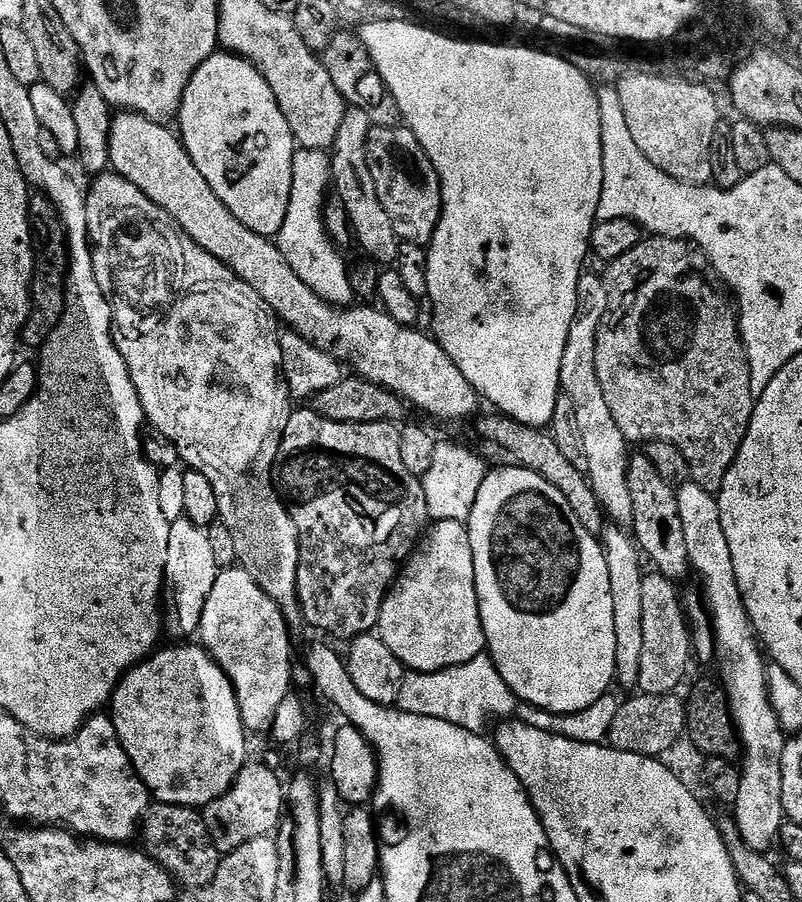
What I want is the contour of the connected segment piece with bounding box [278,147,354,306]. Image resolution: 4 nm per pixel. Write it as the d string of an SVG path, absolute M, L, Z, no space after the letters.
M301 147L294 158L290 206L286 210L286 222L282 222L278 247L286 262L290 262L294 274L298 274L298 278L318 294L318 298L333 306L348 306L354 300L350 268L336 253L339 252L337 245L333 244L324 226L324 210L331 183L329 153L322 148Z

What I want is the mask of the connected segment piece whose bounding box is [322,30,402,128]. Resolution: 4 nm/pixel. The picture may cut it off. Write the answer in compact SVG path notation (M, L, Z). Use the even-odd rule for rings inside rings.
M336 31L334 38L330 38L330 46L326 46L326 50L322 53L322 59L330 74L330 79L334 81L334 86L338 86L345 101L353 108L366 110L372 125L381 128L382 126L397 126L401 123L402 117L398 102L388 93L384 79L372 65L370 50L366 50L359 34L355 31Z

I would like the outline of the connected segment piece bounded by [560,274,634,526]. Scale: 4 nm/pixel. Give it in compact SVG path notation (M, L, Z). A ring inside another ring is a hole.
M581 275L578 282L578 306L574 310L574 322L570 322L570 335L566 338L566 351L562 354L560 371L560 390L562 396L572 404L571 419L576 419L576 428L580 431L580 448L584 451L584 460L588 463L586 475L600 505L610 513L617 525L631 525L634 518L634 502L630 502L628 485L628 461L630 459L629 441L625 440L606 398L602 395L602 382L598 382L598 370L594 362L598 330L608 309L606 286L599 275Z

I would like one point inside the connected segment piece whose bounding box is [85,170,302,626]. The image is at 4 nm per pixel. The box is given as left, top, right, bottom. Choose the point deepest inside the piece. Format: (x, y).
(208, 372)

